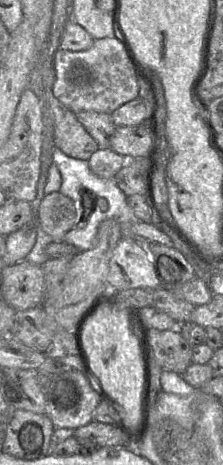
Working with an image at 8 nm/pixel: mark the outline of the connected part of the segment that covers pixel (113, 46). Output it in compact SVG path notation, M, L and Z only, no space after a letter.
M119 38L94 39L93 45L84 51L59 48L54 54L53 64L55 81L52 94L73 113L96 111L111 114L138 97L138 73Z

